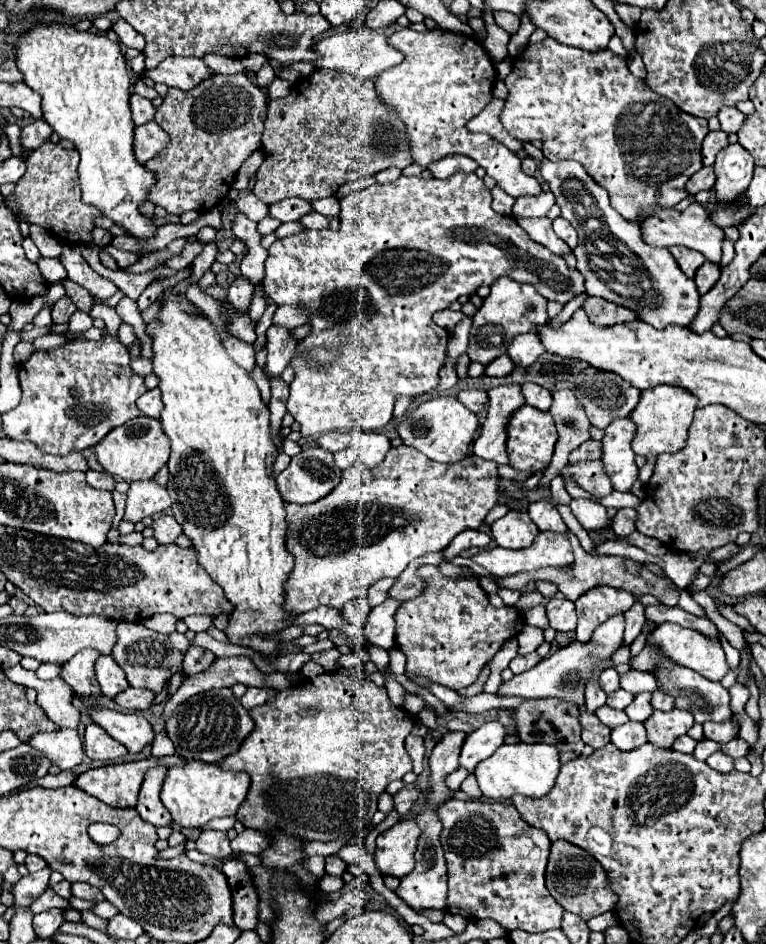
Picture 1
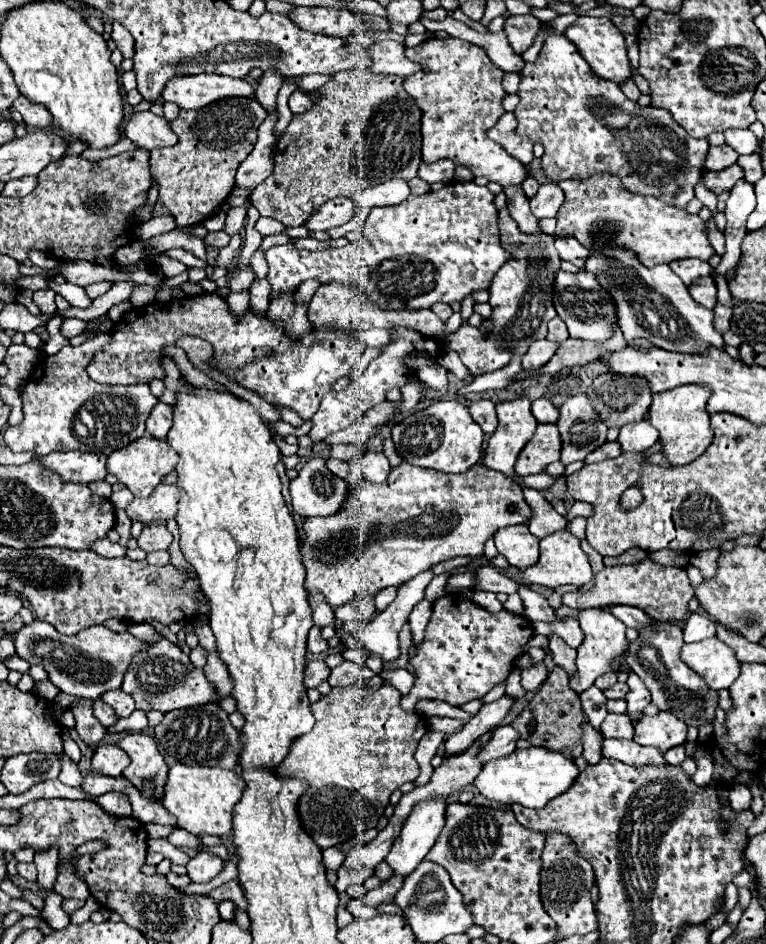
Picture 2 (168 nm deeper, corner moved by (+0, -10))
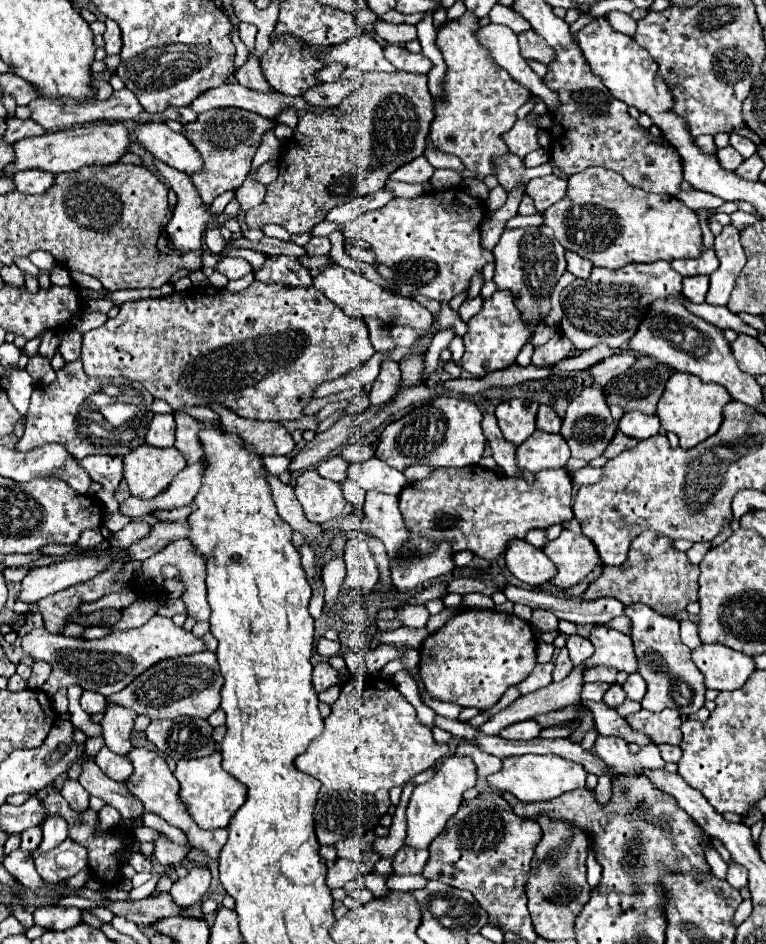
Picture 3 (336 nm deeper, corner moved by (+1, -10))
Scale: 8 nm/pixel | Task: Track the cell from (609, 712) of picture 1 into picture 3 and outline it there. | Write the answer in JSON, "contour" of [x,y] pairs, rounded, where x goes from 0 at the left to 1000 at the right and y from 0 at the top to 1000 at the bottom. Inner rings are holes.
{"contour":[[[764,744],[764,748],[774,754],[777,771],[782,773],[782,778],[787,778],[787,780],[808,780],[808,782],[813,782],[819,786],[829,786],[834,790],[845,790],[845,788],[852,786],[845,778],[826,773],[819,767],[819,763],[811,761],[803,752],[792,750],[792,746],[787,746],[787,744]]]}

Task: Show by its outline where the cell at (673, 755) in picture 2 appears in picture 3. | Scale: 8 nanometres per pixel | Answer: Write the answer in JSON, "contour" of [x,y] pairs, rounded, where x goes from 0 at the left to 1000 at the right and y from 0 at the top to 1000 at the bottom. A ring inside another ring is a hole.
{"contour":[[[860,788],[860,797],[866,801],[868,807],[886,807],[889,805],[889,792],[886,790],[871,790],[871,788]]]}

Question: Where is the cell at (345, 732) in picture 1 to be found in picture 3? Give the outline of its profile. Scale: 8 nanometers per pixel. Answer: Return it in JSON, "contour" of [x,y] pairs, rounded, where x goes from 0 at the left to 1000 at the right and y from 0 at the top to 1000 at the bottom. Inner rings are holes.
{"contour":[[[456,718],[445,729],[445,737],[432,748],[432,756],[424,763],[422,778],[414,780],[414,784],[403,788],[401,797],[385,805],[385,811],[390,816],[411,822],[422,831],[409,860],[416,894],[432,896],[440,890],[484,881],[495,873],[495,867],[505,862],[505,856],[510,854],[508,837],[513,833],[529,831],[547,818],[565,814],[573,803],[584,801],[584,797],[584,788],[573,788],[565,784],[563,771],[544,763],[542,750],[510,722],[503,722],[497,718],[490,718],[490,722]]]}

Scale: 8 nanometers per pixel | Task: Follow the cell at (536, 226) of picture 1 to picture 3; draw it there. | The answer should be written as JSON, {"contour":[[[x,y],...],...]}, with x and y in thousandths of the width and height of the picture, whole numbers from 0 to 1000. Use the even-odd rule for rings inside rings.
{"contour":[[[662,163],[662,165],[646,165],[646,186],[651,191],[651,195],[667,203],[678,193],[688,195],[693,189],[701,189],[701,186],[711,186],[711,184],[719,184],[725,180],[722,172],[714,172],[714,174],[706,174],[706,176],[698,176],[698,178],[685,178],[683,176],[683,169],[672,163]]]}

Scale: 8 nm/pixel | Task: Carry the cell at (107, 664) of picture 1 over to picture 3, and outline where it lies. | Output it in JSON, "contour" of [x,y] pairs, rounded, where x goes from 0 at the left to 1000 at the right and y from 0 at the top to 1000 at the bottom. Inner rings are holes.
{"contour":[[[142,748],[140,756],[132,763],[132,771],[134,771],[134,784],[137,790],[155,799],[155,801],[166,801],[171,797],[171,775],[174,775],[174,763],[176,763],[176,754],[161,750],[161,748]]]}

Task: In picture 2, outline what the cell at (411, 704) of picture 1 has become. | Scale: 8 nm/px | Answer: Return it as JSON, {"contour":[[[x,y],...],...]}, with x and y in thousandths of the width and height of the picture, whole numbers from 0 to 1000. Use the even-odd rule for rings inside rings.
{"contour":[[[580,629],[564,640],[564,653],[554,669],[554,678],[543,684],[543,693],[535,697],[540,708],[540,727],[525,737],[522,748],[527,754],[543,754],[548,742],[577,742],[590,748],[603,748],[614,742],[634,737],[650,722],[661,720],[671,708],[679,684],[684,684],[697,672],[697,663],[689,655],[650,648],[648,653],[606,629]]]}

